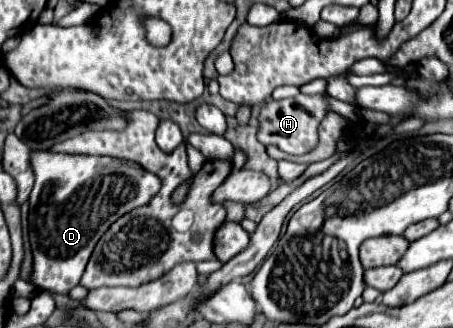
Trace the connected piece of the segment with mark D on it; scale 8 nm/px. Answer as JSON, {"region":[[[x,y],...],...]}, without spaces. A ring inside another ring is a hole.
{"region":[[[31,151],[35,187],[29,197],[29,241],[33,247],[33,285],[69,293],[79,285],[85,265],[101,235],[125,213],[147,205],[161,189],[161,179],[131,161],[107,155]]]}

